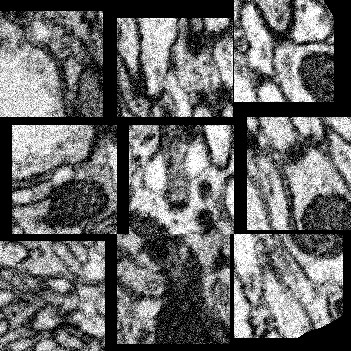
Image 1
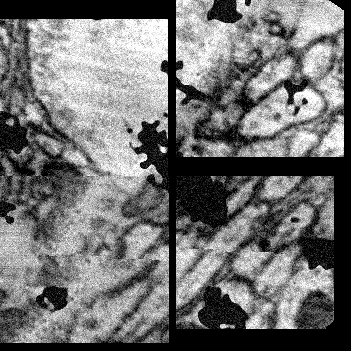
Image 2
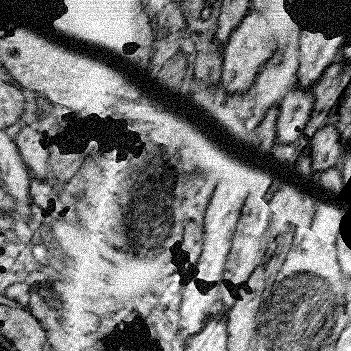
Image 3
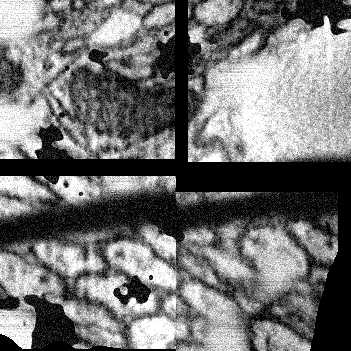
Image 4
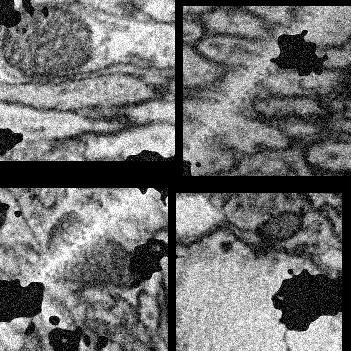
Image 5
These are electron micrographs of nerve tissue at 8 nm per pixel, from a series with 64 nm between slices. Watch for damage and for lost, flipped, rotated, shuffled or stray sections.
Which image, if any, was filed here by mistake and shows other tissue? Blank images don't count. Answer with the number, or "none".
none

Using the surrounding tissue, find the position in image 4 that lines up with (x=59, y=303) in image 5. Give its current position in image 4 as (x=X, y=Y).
(x=113, y=46)

